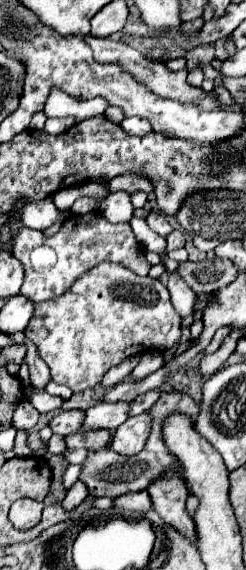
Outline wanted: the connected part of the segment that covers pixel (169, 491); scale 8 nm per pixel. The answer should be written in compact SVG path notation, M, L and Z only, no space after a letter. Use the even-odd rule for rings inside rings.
M167 474L159 480L155 480L147 492L153 500L153 510L163 518L165 524L173 526L181 536L185 536L191 542L197 542L197 528L191 518L191 514L185 508L187 502L187 486L183 480L175 474Z

